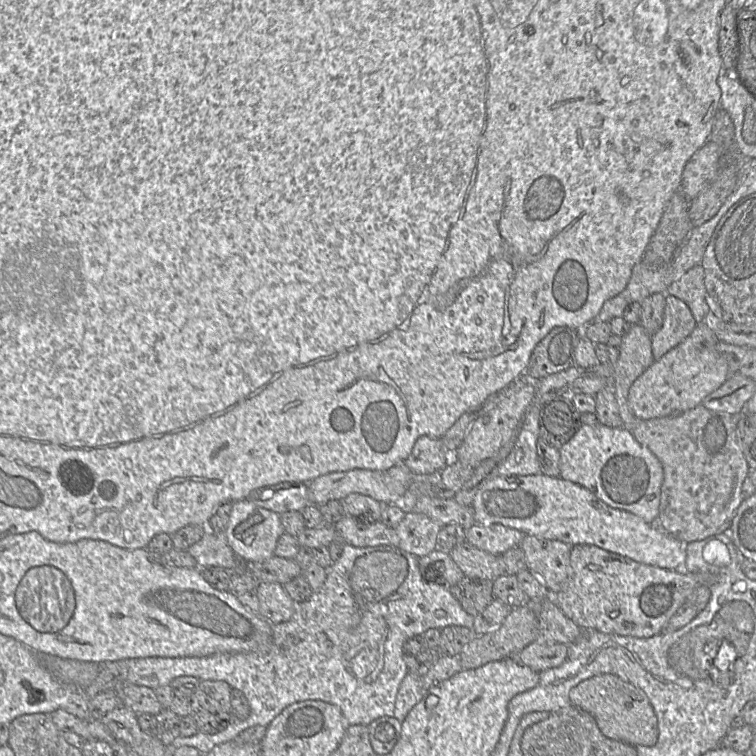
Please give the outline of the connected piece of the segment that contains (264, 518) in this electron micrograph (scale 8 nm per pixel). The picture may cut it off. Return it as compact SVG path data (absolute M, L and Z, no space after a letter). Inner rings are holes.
M243 499L233 503L224 536L239 559L245 563L256 563L274 556L277 541L284 533L280 516L276 512Z

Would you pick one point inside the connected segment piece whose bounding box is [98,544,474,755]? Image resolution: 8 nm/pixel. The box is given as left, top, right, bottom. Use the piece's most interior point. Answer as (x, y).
(344, 645)

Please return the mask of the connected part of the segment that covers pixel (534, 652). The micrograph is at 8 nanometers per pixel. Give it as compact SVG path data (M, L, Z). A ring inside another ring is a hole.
M532 642L513 657L540 672L559 666L565 661L567 654L568 646L565 644Z

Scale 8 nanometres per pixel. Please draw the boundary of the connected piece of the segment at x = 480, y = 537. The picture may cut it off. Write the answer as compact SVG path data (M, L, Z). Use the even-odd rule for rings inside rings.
M473 524L466 530L466 541L469 544L493 555L502 555L518 546L524 536L521 531L501 524Z

